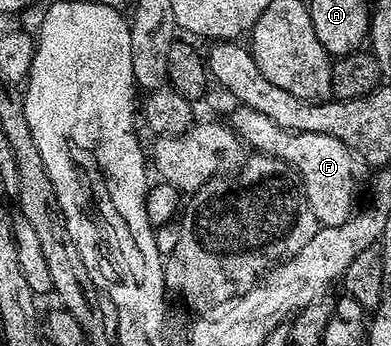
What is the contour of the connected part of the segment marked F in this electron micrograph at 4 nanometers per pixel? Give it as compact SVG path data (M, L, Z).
M241 105L235 106L230 113L229 126L251 152L271 155L287 163L300 180L310 211L316 213L321 226L344 225L344 221L348 221L355 214L354 202L358 199L358 190L366 179L368 167L352 149L344 145L344 141L336 141L336 137L328 137L324 133L286 131L276 125L276 121L264 117L264 113L256 113L256 109Z

